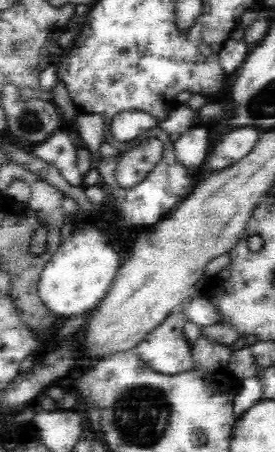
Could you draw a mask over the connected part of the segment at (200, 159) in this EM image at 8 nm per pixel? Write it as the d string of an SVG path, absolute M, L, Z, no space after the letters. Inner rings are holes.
M195 124L175 139L174 152L185 168L197 174L205 161L207 145L209 145L209 127Z

